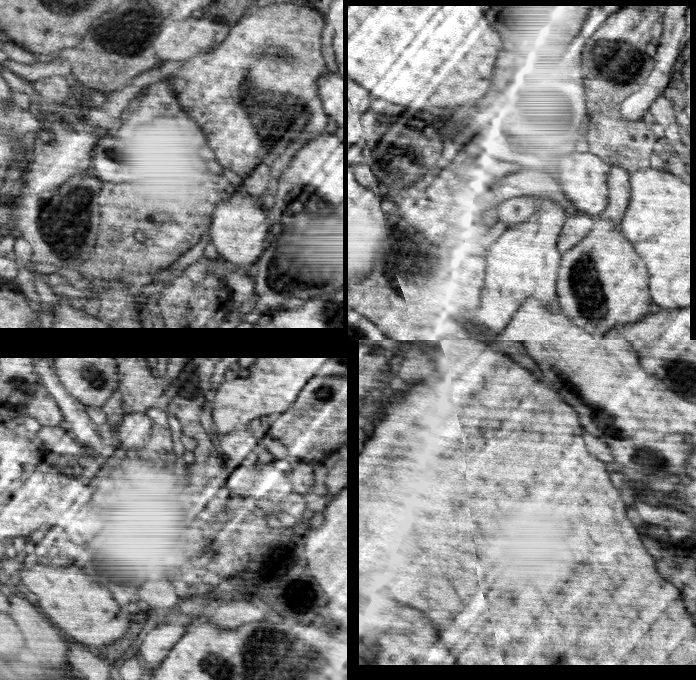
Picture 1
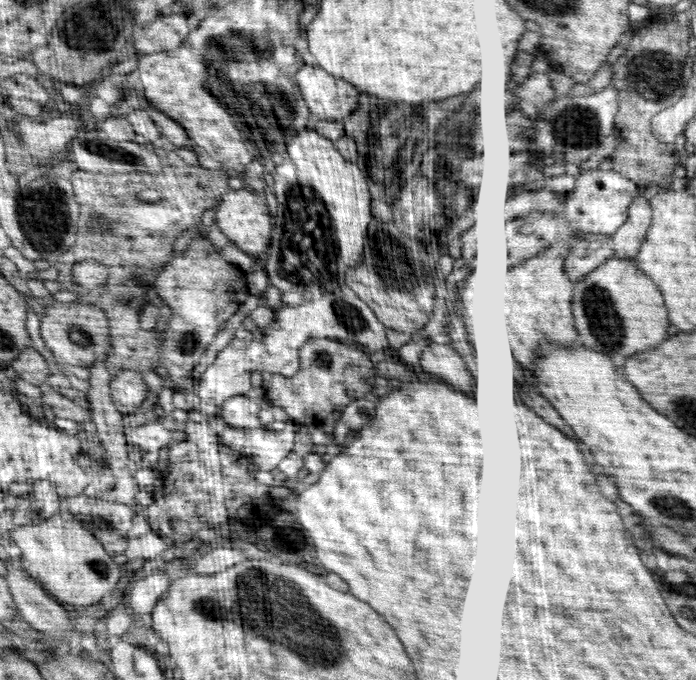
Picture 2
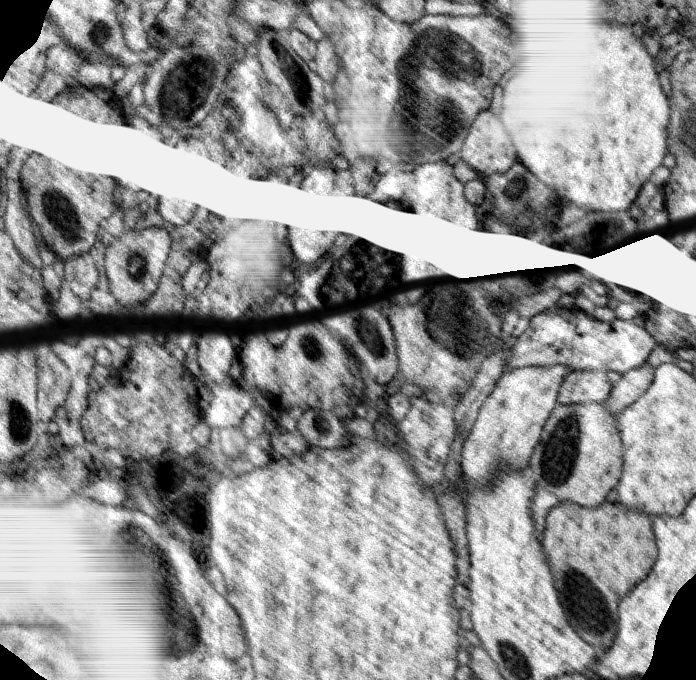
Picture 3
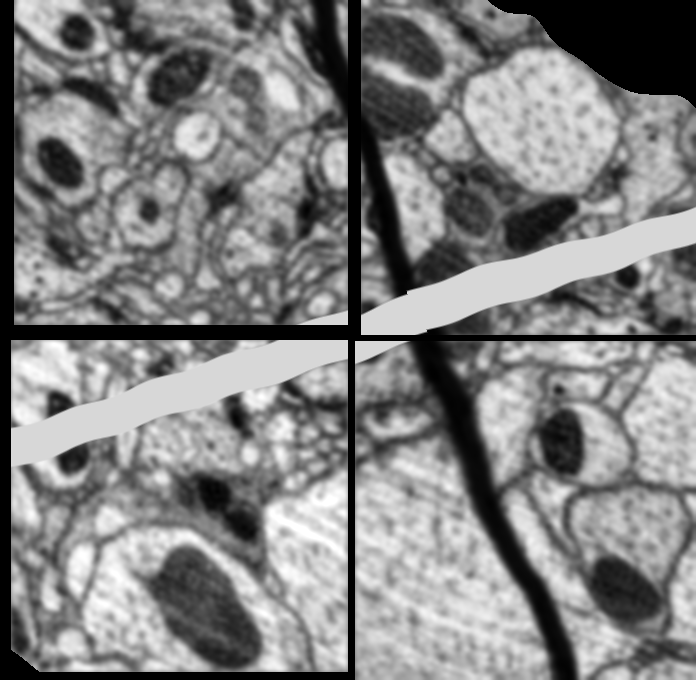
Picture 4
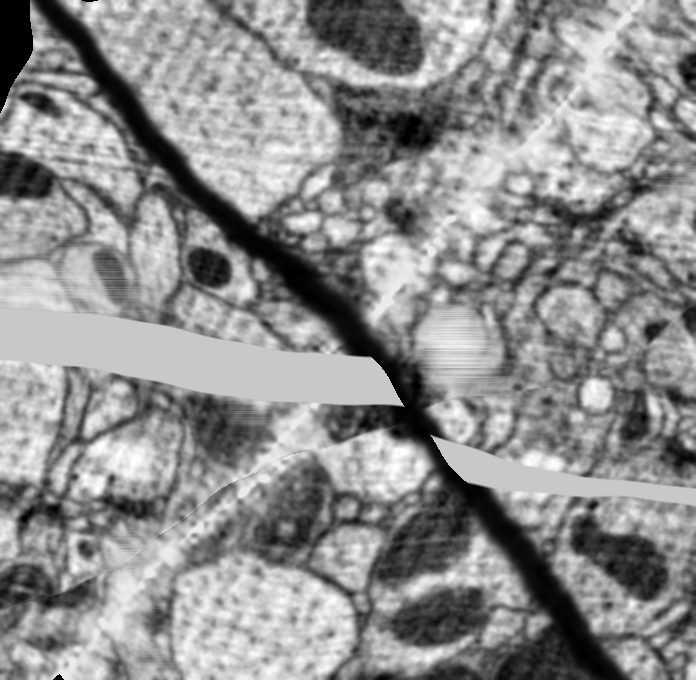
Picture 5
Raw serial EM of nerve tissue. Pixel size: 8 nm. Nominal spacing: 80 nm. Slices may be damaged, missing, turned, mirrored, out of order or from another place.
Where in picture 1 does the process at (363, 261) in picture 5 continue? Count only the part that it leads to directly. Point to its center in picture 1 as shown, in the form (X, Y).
(239, 446)

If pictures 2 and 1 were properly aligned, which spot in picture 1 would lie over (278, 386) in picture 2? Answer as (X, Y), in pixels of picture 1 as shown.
(279, 425)

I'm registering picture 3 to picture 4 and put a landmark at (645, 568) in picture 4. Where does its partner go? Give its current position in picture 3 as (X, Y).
(608, 593)

